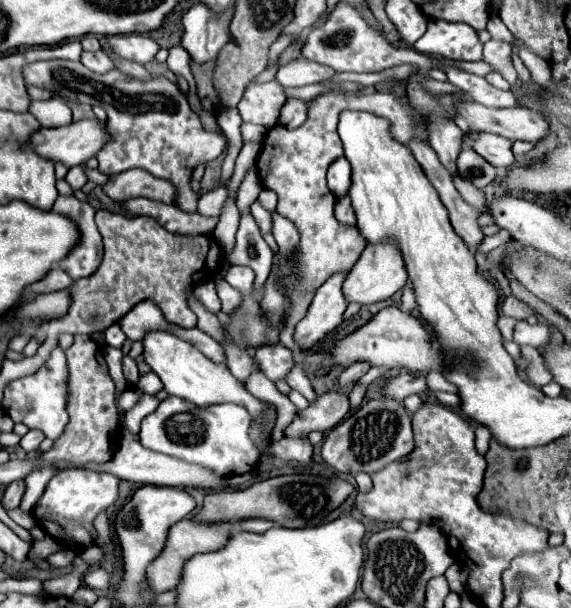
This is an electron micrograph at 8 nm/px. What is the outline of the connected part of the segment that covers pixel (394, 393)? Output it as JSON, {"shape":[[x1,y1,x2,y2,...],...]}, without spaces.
{"shape":[[400,372,398,376,390,378,384,386,380,386,380,392,388,398,394,400,404,400,410,394,422,394,426,392,426,378,424,376,416,376,416,374,408,374,408,372]]}

